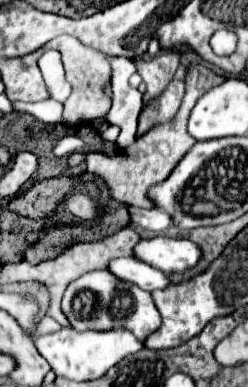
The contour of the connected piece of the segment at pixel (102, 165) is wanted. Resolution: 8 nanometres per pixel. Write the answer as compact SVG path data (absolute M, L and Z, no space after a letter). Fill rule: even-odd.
M190 63L188 65L188 89L186 89L186 97L184 103L178 111L178 117L174 119L174 123L168 123L164 127L154 127L154 131L146 133L142 139L136 139L130 147L124 149L124 153L120 155L104 155L104 153L96 153L96 151L76 151L68 157L68 163L86 163L88 165L88 173L94 173L98 177L102 177L106 181L106 185L112 189L112 197L126 203L126 205L134 205L134 207L144 207L144 209L152 209L156 207L152 199L148 199L148 191L150 187L166 181L170 177L170 173L174 171L174 167L180 163L180 159L186 155L186 151L192 149L192 145L196 143L196 139L188 133L188 117L190 111L194 107L194 103L200 99L200 95L204 95L206 91L210 91L212 87L224 83L226 79L222 75L216 75L214 71L210 71L208 67L200 65L200 63Z

